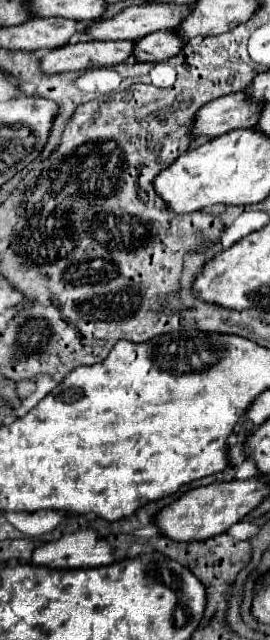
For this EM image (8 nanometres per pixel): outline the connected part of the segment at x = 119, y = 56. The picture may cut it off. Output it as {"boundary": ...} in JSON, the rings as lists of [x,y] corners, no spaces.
{"boundary":[[[85,41],[85,43],[67,43],[59,49],[51,49],[39,61],[41,71],[45,73],[63,73],[63,71],[87,71],[91,67],[111,67],[123,63],[131,57],[133,43],[121,41]]]}

